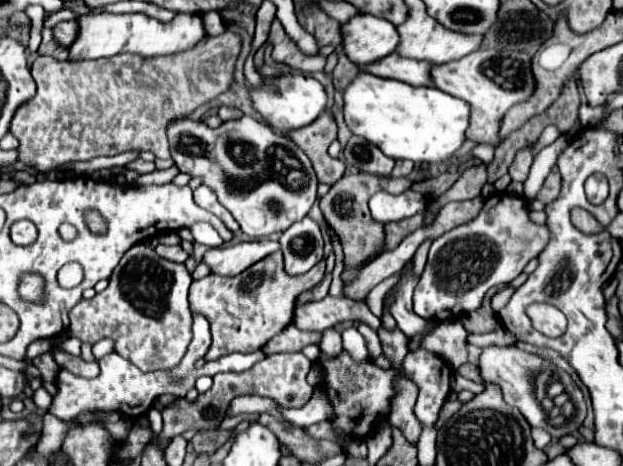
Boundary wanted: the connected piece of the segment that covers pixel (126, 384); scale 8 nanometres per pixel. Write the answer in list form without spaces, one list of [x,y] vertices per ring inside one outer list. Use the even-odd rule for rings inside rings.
[[[195,315],[193,317],[193,339],[189,343],[187,355],[183,357],[179,367],[175,367],[173,371],[143,373],[117,353],[109,353],[103,359],[99,359],[101,373],[95,379],[83,379],[83,377],[69,373],[67,369],[60,369],[57,379],[55,379],[57,395],[53,397],[49,413],[53,413],[55,417],[59,417],[63,421],[73,421],[79,413],[85,413],[85,411],[121,411],[127,417],[141,417],[149,411],[151,403],[157,397],[161,397],[165,393],[183,397],[195,385],[199,377],[209,376],[203,375],[201,369],[195,369],[195,361],[205,357],[209,345],[211,345],[209,323],[203,319],[203,315]]]

